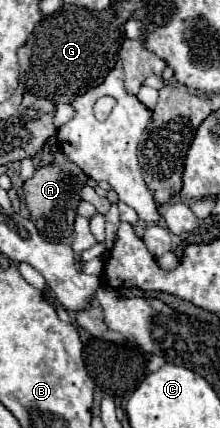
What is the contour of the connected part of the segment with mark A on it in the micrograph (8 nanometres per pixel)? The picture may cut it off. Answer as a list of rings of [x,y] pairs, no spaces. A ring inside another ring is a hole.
[[[62,151],[54,155],[54,161],[50,165],[40,167],[34,177],[24,183],[24,199],[30,211],[30,219],[44,241],[66,241],[66,237],[70,237],[74,229],[76,207],[80,203],[78,189],[82,185],[86,185],[86,175]]]

